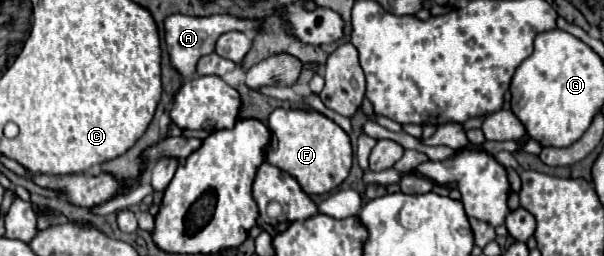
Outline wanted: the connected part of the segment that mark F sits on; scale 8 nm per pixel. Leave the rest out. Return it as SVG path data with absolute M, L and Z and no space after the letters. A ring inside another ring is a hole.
M276 108L268 118L268 128L272 142L266 150L266 162L294 176L306 194L330 192L346 180L352 166L352 144L334 120L316 110Z

